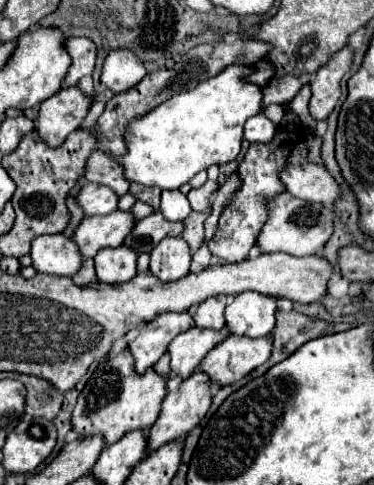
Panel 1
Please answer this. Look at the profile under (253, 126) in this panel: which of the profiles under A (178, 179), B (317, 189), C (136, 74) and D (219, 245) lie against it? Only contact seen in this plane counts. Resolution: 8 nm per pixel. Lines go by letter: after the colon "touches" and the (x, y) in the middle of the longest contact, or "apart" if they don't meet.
A: touches (246, 122)
B: apart
C: apart
D: touches (266, 142)

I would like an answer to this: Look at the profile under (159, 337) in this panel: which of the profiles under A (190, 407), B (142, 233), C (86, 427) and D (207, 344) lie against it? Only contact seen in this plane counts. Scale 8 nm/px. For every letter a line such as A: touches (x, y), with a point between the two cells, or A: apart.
A: apart
B: apart
C: touches (133, 365)
D: touches (177, 335)

